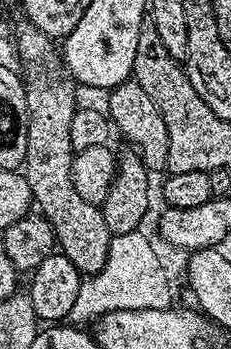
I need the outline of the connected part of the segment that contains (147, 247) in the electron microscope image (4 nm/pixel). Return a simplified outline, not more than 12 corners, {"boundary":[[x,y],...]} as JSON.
{"boundary":[[143,231],[113,235],[68,318],[164,310],[168,276]]}

